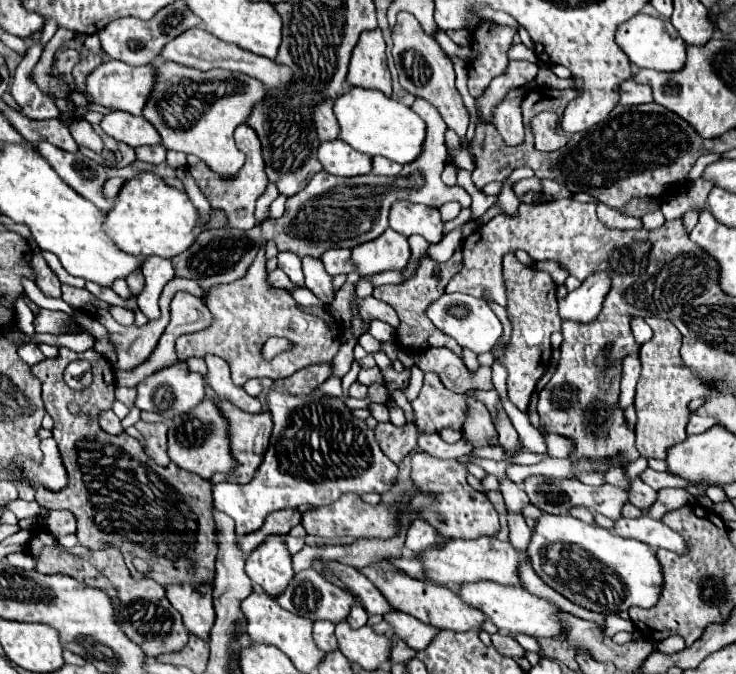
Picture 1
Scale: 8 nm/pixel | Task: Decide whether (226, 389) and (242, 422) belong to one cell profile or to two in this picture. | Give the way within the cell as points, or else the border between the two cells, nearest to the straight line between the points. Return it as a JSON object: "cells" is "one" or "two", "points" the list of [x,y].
{"cells":"two","points":[[214,391],[220,399],[230,402],[238,407],[238,409],[242,409],[242,411],[256,414],[262,412],[265,408]]}

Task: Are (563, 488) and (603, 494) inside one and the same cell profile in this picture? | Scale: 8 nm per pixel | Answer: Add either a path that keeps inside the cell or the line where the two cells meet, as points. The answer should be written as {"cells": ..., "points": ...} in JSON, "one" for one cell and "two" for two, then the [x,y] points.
{"cells":"one","points":[[583,489]]}

